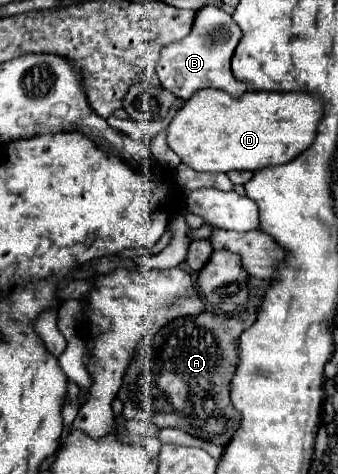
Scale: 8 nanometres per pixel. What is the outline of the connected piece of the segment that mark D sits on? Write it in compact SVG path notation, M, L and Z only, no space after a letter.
M205 88L193 94L175 112L167 126L167 144L181 158L183 164L197 172L231 172L231 170L259 170L265 166L279 166L301 150L307 150L315 138L315 126L321 120L321 104L305 92L245 92L241 98L231 98L223 90Z

